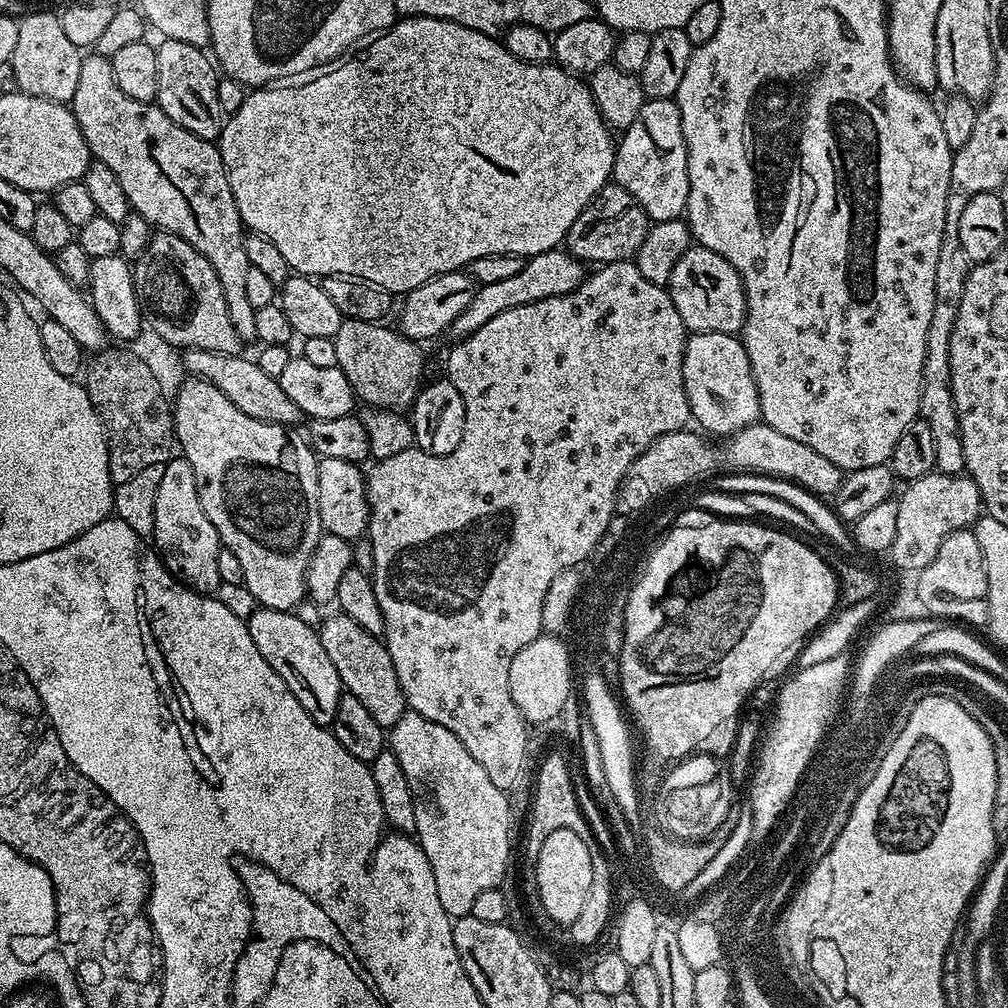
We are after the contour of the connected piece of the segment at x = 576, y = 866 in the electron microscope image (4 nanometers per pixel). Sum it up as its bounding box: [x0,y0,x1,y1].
[536,830,590,926]

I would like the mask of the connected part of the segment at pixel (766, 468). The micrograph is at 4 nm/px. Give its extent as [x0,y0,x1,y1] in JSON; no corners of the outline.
[727,422,842,498]

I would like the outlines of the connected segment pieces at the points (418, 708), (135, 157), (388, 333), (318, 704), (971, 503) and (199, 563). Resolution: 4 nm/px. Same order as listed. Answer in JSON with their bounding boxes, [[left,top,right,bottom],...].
[[366,260,692,790],[70,50,257,338],[332,318,425,412],[246,606,342,725],[890,471,982,574],[152,456,222,578]]

